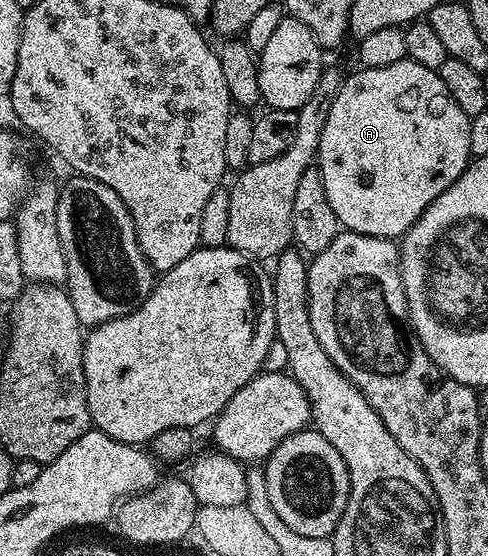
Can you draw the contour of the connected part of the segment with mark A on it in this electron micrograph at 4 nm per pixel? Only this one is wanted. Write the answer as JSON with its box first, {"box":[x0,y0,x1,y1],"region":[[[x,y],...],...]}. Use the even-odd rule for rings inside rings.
{"box":[315,57,471,240],"region":[[[409,57],[399,64],[387,64],[387,68],[371,68],[370,70],[358,69],[358,74],[353,74],[342,81],[339,92],[333,97],[331,112],[327,112],[327,124],[323,124],[323,136],[319,140],[317,157],[315,159],[316,169],[321,172],[323,180],[323,192],[327,192],[327,204],[331,204],[331,212],[335,212],[338,223],[344,229],[356,234],[367,236],[379,236],[380,238],[391,238],[400,240],[405,233],[423,216],[423,212],[435,201],[440,194],[447,192],[455,180],[469,167],[471,161],[471,121],[468,114],[451,100],[451,92],[447,92],[447,84],[443,84],[440,73],[431,68],[423,68],[423,64],[413,62]]]}

